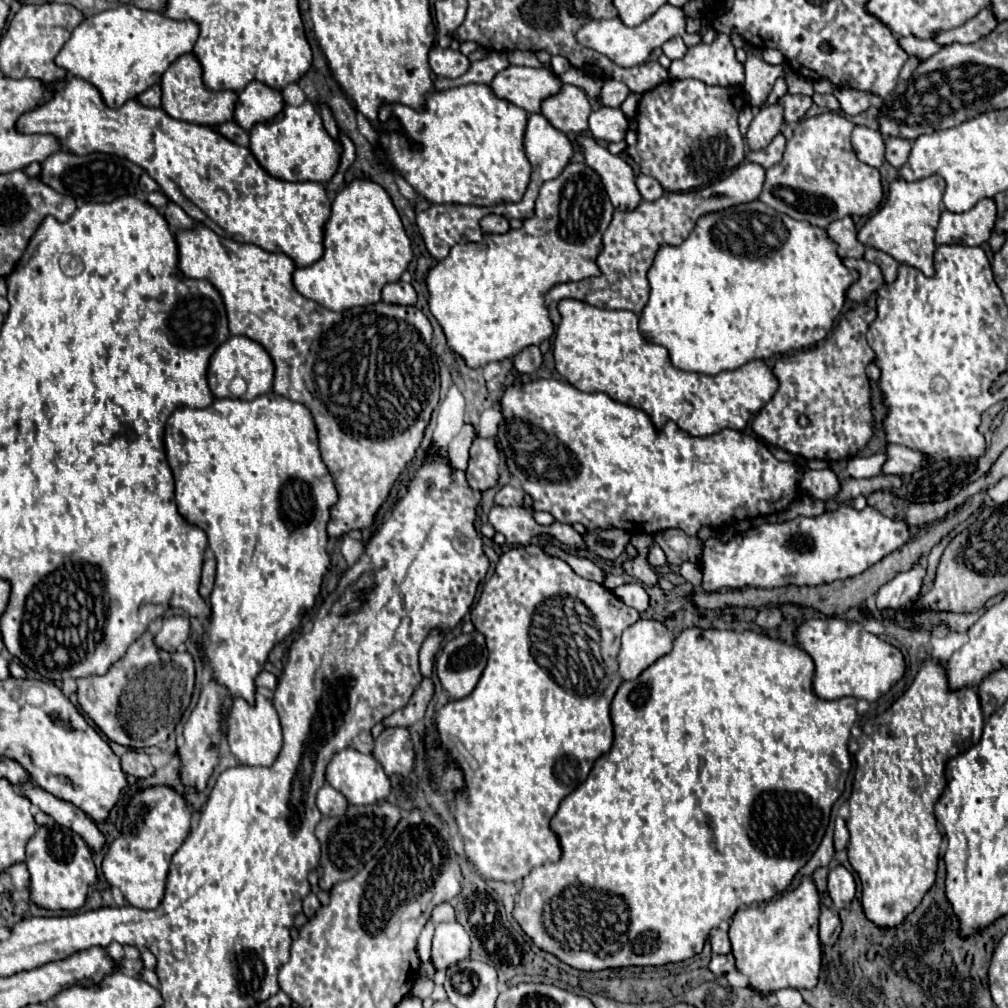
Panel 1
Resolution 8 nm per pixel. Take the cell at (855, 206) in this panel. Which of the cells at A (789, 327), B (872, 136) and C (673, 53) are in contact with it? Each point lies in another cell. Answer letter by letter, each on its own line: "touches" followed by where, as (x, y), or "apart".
A: touches (789, 215)
B: touches (856, 155)
C: apart

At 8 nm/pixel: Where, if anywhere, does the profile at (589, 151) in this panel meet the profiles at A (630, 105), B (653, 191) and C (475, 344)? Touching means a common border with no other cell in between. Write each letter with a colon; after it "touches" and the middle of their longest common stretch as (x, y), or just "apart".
A: apart
B: touches (637, 187)
C: touches (601, 183)

